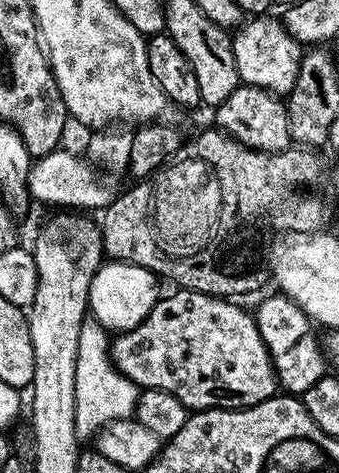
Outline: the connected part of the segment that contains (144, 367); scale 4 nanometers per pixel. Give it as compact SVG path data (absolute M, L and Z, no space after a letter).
M184 289L174 290L174 295L158 298L157 303L151 309L151 313L147 313L147 317L139 325L135 325L130 331L120 332L112 340L111 343L111 358L118 369L124 373L125 376L136 383L138 388L148 389L154 387L160 391L171 393L175 397L179 397L179 401L186 409L193 411L212 411L214 409L240 409L243 407L254 407L256 403L262 403L268 399L273 398L278 394L279 384L277 382L277 373L273 369L273 362L269 356L267 345L263 341L263 337L257 328L256 318L252 314L249 315L241 307L236 307L236 302L230 301L225 297L218 297L215 295L204 295L198 291L187 291Z

